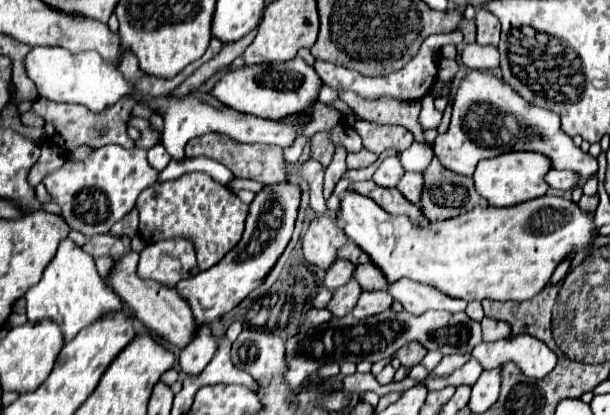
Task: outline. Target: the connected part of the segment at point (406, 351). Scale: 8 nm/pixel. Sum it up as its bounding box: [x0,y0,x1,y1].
[397,342,427,372]

